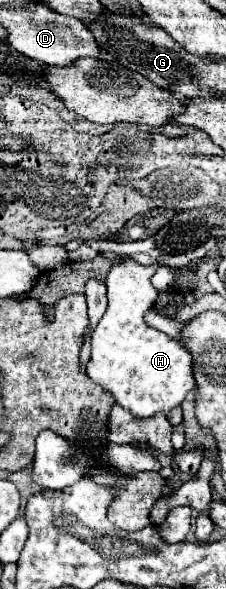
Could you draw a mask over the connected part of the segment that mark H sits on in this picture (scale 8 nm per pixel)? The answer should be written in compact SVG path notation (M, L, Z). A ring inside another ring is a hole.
M132 258L114 264L106 274L108 310L92 332L92 354L86 364L88 376L108 388L116 404L130 410L138 418L154 416L156 412L170 412L182 404L186 394L196 386L192 372L192 356L188 350L168 334L162 334L144 322L144 312L152 308L158 292L150 278L162 264L142 266Z

